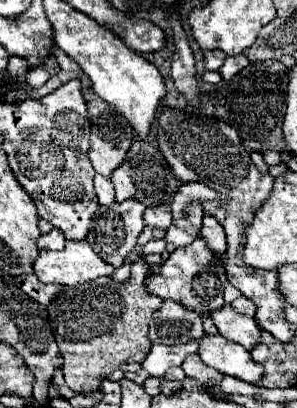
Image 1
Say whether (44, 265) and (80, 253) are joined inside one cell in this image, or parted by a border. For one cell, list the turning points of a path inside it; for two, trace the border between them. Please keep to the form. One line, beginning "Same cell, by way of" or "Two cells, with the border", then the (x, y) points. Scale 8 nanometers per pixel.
Same cell, by way of (60, 261)

